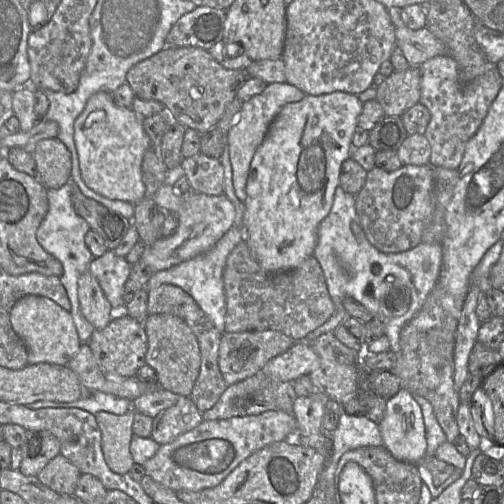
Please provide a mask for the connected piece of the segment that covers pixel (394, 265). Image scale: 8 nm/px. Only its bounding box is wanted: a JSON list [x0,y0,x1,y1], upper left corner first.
[295,185,442,354]

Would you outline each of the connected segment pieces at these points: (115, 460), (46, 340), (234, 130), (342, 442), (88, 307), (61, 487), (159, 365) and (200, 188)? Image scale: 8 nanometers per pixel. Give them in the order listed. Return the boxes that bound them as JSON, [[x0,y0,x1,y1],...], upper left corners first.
[[95,409,135,474],[10,295,82,365],[227,82,304,204],[326,413,383,483],[78,271,116,330],[38,454,81,495],[143,314,200,397],[180,153,224,196]]

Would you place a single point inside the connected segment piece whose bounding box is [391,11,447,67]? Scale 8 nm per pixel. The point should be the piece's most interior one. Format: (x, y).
(418, 46)

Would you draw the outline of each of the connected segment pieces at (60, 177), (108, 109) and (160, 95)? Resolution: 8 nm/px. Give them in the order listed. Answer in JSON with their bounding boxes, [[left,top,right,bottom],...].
[[31,138,72,189],[74,91,153,204],[126,47,249,134]]

